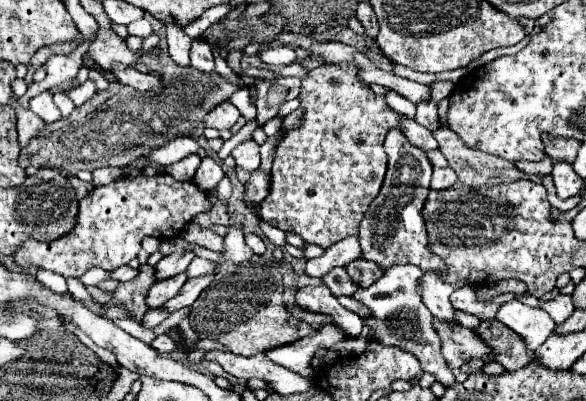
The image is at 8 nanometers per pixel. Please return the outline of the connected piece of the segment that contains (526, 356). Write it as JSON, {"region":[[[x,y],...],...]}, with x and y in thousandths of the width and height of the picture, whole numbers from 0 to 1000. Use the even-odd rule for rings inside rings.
{"region":[[[833,798],[833,808],[819,808],[812,833],[846,878],[846,903],[853,903],[863,923],[884,923],[911,903],[911,883],[894,868],[894,853],[881,828],[853,808],[850,798]]]}

